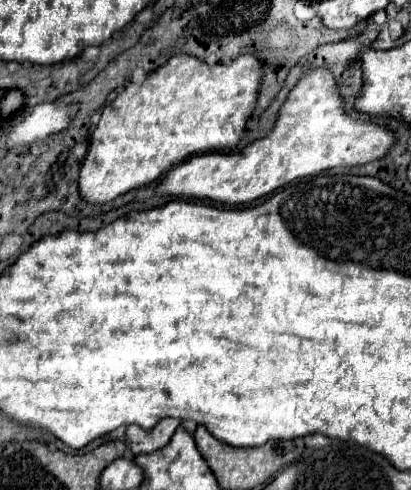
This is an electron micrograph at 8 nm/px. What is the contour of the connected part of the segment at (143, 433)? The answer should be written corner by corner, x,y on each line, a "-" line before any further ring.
165,418
161,420
153,430
145,430
141,426
129,426
127,428
127,440
131,444
133,454
141,454
141,452
155,452
161,450
169,444
171,436
175,434
177,426
181,422
177,418

